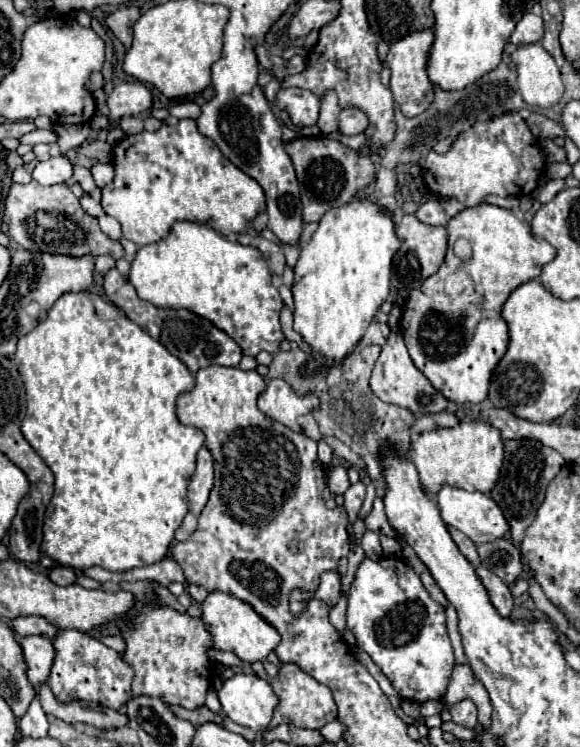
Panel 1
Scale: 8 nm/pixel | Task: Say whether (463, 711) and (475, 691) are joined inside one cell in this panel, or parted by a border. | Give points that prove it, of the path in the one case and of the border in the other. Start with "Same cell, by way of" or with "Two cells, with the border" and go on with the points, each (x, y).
Two cells, with the border (449, 708), (455, 705), (455, 703), (463, 701), (463, 699), (471, 699), (471, 701), (475, 703), (478, 709), (479, 729)

